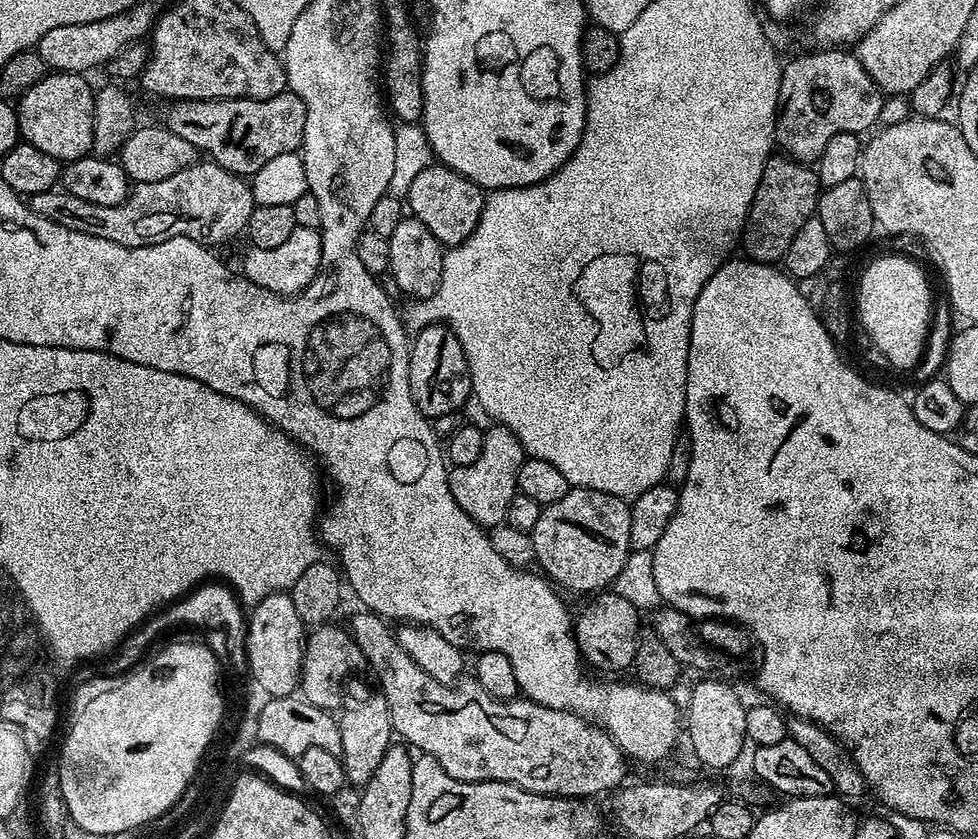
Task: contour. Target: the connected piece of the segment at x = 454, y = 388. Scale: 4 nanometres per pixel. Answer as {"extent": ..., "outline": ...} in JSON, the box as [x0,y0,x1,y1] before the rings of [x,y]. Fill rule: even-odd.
{"extent":[408,324,473,418],"outline":[[[427,324],[415,333],[408,350],[408,377],[410,394],[418,410],[429,418],[459,412],[467,400],[473,399],[468,359],[462,350],[462,342],[458,342],[447,324]]]}

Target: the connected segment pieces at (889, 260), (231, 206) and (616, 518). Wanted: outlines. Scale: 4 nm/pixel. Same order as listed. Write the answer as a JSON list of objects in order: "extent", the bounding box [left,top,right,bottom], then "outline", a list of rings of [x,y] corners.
[{"extent":[856,255,934,370],"outline":[[[887,255],[865,266],[860,285],[856,288],[856,312],[870,344],[886,354],[891,367],[912,370],[920,363],[924,353],[933,317],[934,295],[928,289],[928,280],[915,259]]]},{"extent":[30,162,257,248],"outline":[[[211,162],[186,166],[186,170],[178,170],[178,174],[162,178],[162,182],[136,184],[129,191],[128,199],[118,206],[98,206],[67,190],[34,194],[30,203],[34,214],[50,218],[50,222],[58,222],[58,226],[66,226],[66,230],[94,234],[94,238],[106,238],[106,242],[118,242],[118,246],[127,248],[150,246],[179,236],[199,244],[217,246],[247,229],[250,214],[257,205],[251,183],[245,177],[235,176],[230,170]]]},{"extent":[530,487,632,594],"outline":[[[569,487],[566,498],[558,498],[558,502],[541,507],[538,523],[534,525],[534,530],[530,533],[532,552],[536,555],[537,562],[540,563],[539,571],[551,577],[557,585],[562,584],[574,592],[596,594],[607,589],[615,583],[618,574],[628,563],[628,554],[632,548],[630,542],[631,513],[629,501],[618,498],[614,494],[606,494],[602,490]]]}]

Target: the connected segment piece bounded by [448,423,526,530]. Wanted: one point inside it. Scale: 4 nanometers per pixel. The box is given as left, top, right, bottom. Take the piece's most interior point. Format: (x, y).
(483, 489)

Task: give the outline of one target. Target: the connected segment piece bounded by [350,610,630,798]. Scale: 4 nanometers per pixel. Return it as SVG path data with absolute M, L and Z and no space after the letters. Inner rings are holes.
M359 611L352 616L350 631L358 650L362 650L364 664L372 667L372 672L380 683L378 692L386 698L393 733L405 745L413 749L416 747L417 753L435 758L438 766L442 766L442 770L446 770L450 778L466 782L506 782L543 796L573 798L594 798L590 796L596 796L599 792L609 793L629 779L630 764L623 750L614 742L612 735L598 725L591 724L589 720L584 720L573 712L547 708L527 698L496 700L486 694L486 690L482 690L482 686L472 678L455 686L438 682L430 678L430 674L423 672L410 658L410 654L406 654L406 650L402 650L389 625L381 617L375 612Z

